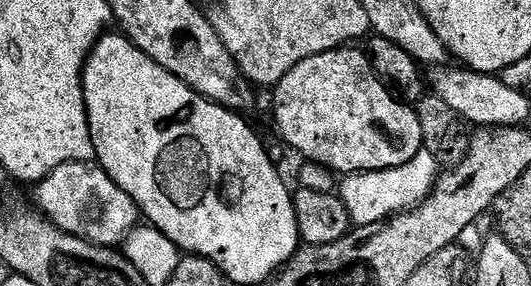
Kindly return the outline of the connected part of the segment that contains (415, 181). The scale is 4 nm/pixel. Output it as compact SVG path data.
M423 149L415 158L407 161L407 165L399 165L386 171L362 171L342 178L339 183L339 194L349 211L352 226L366 227L420 207L438 178L437 158L430 151Z

